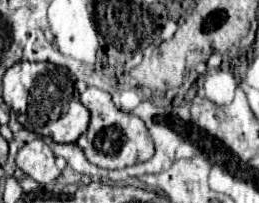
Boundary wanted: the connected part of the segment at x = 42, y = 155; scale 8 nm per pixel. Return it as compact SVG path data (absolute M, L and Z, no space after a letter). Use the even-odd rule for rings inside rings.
M33 139L25 143L17 151L17 167L33 177L37 183L51 183L59 177L59 169L55 165L55 155L51 147L43 139Z

